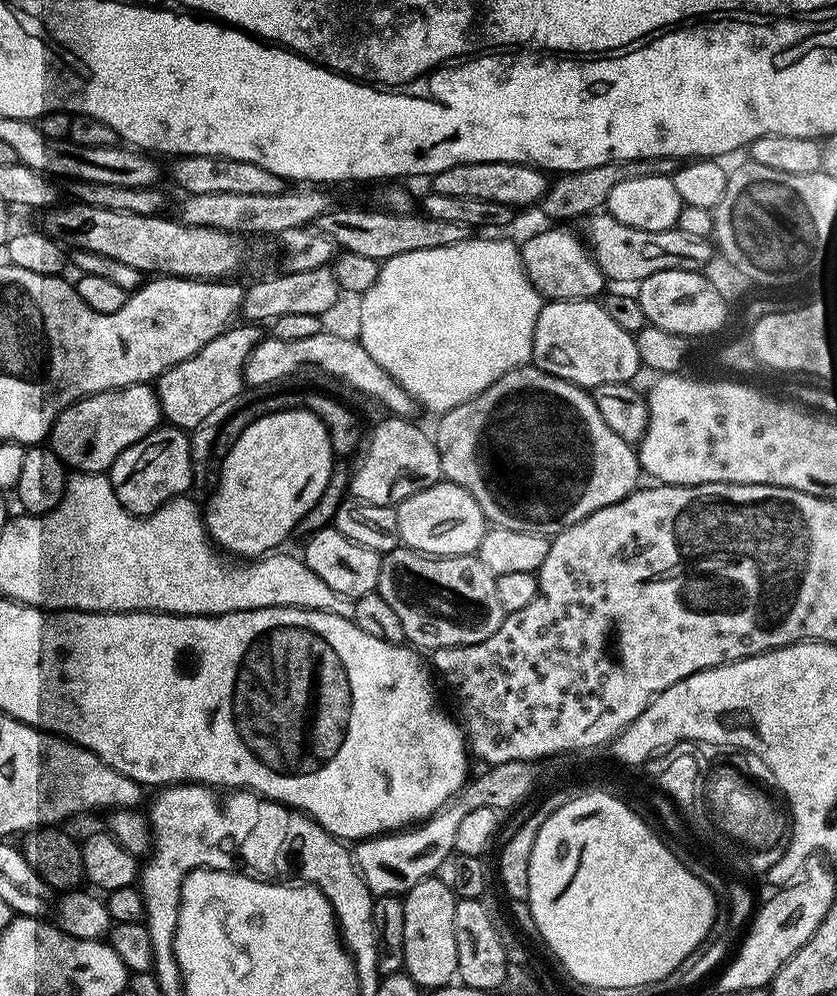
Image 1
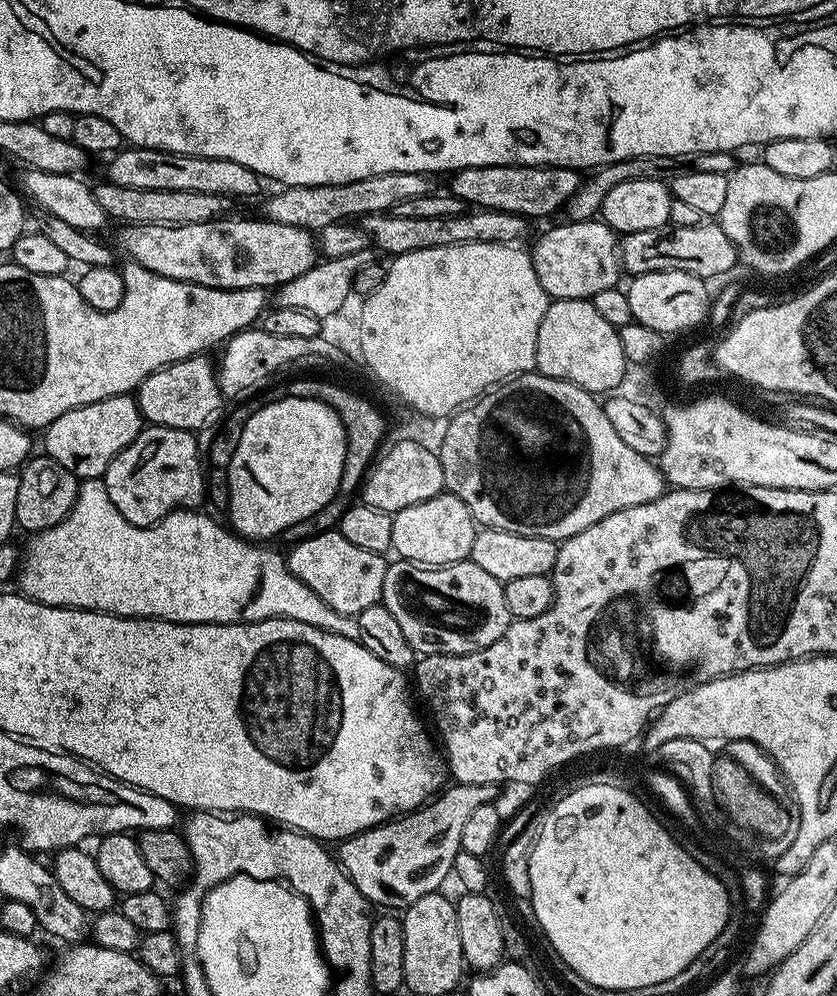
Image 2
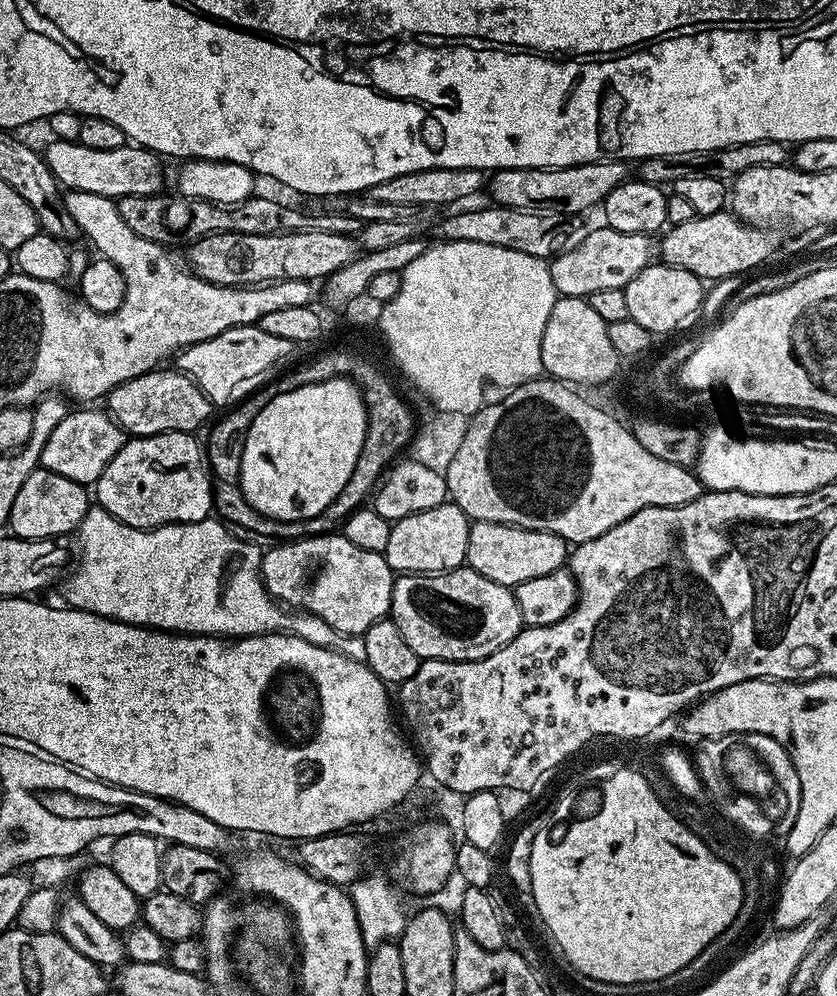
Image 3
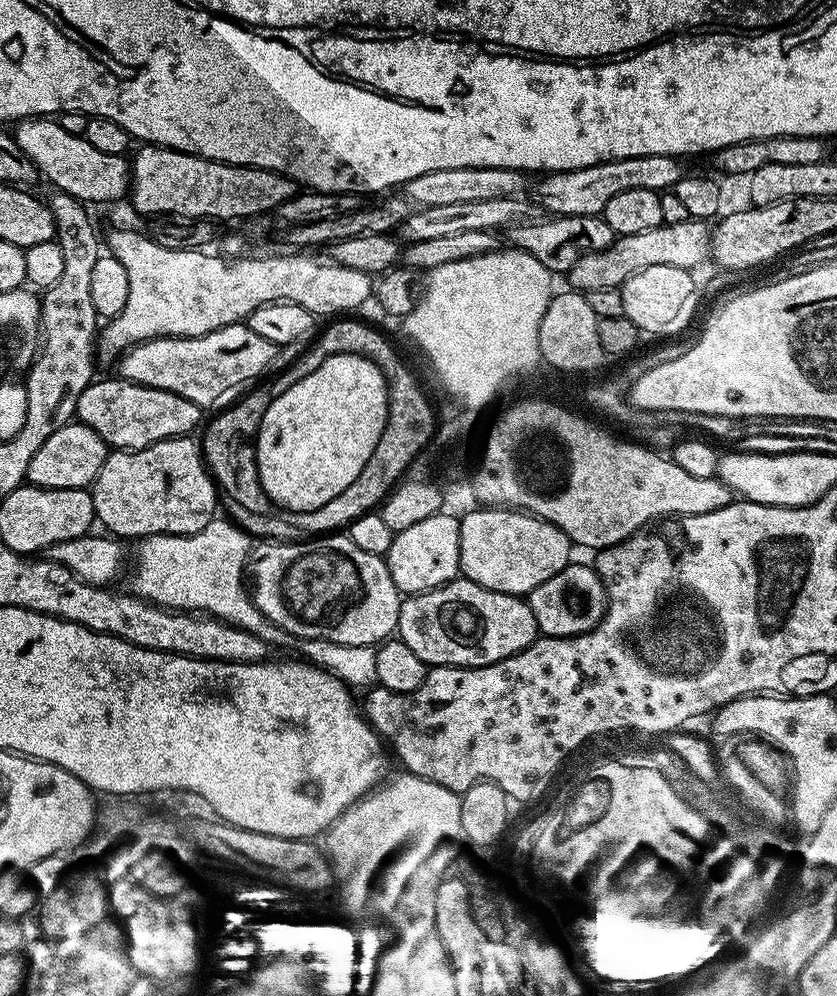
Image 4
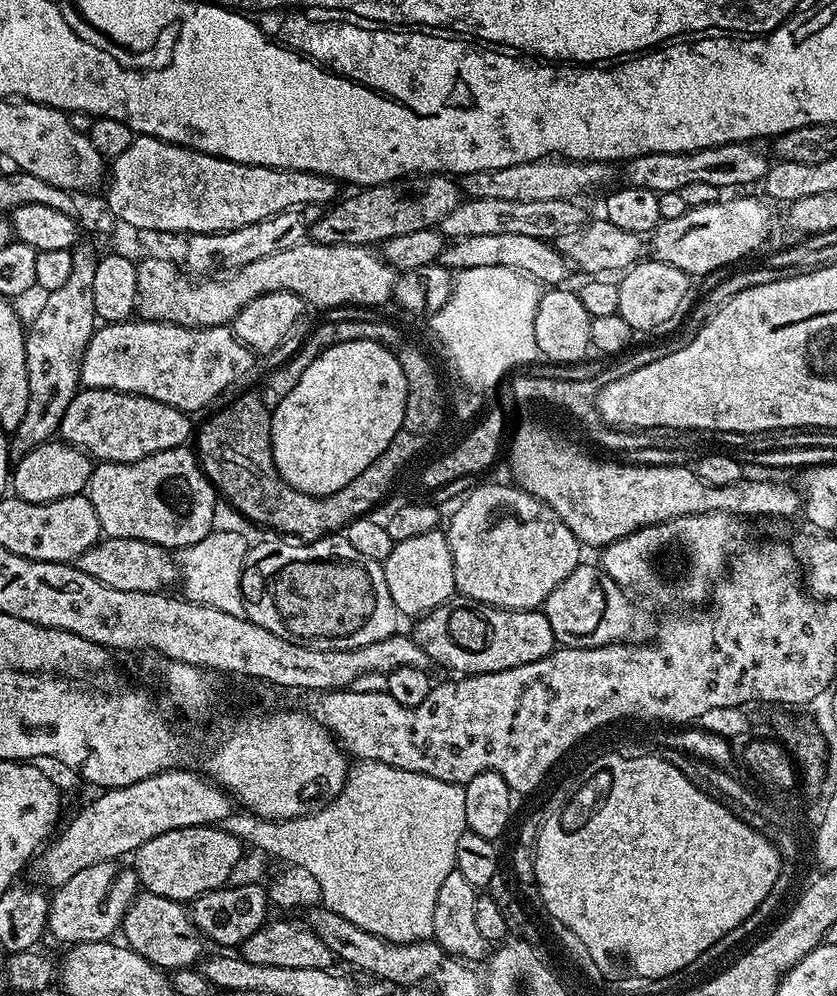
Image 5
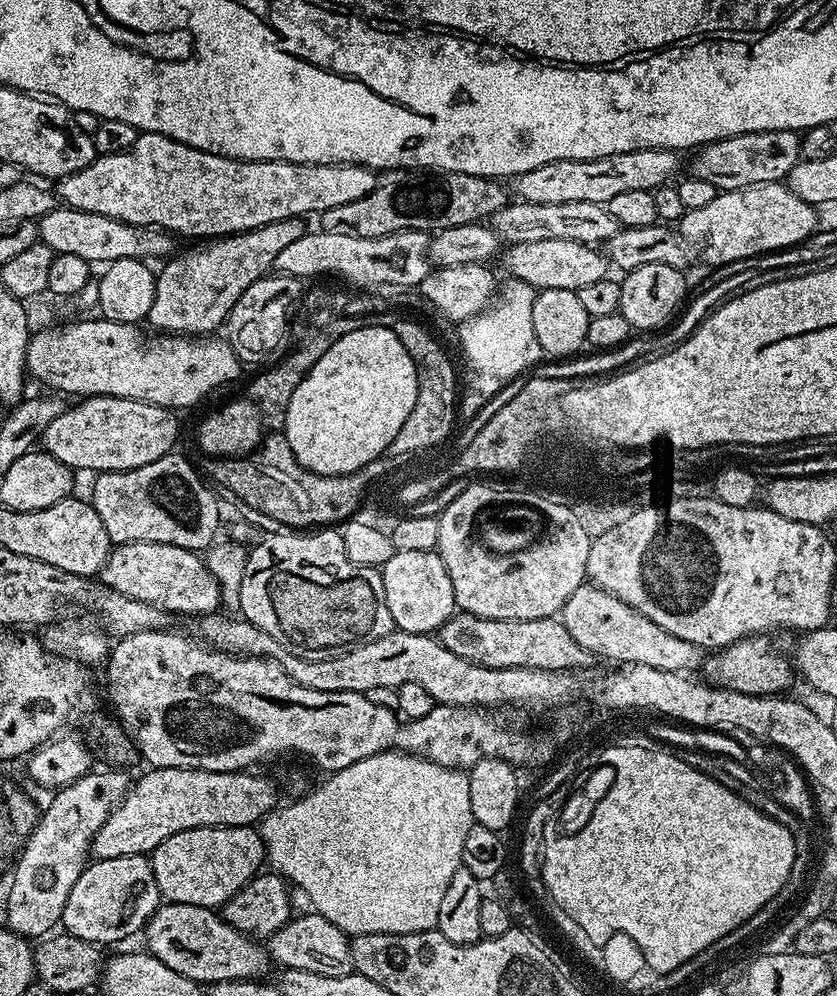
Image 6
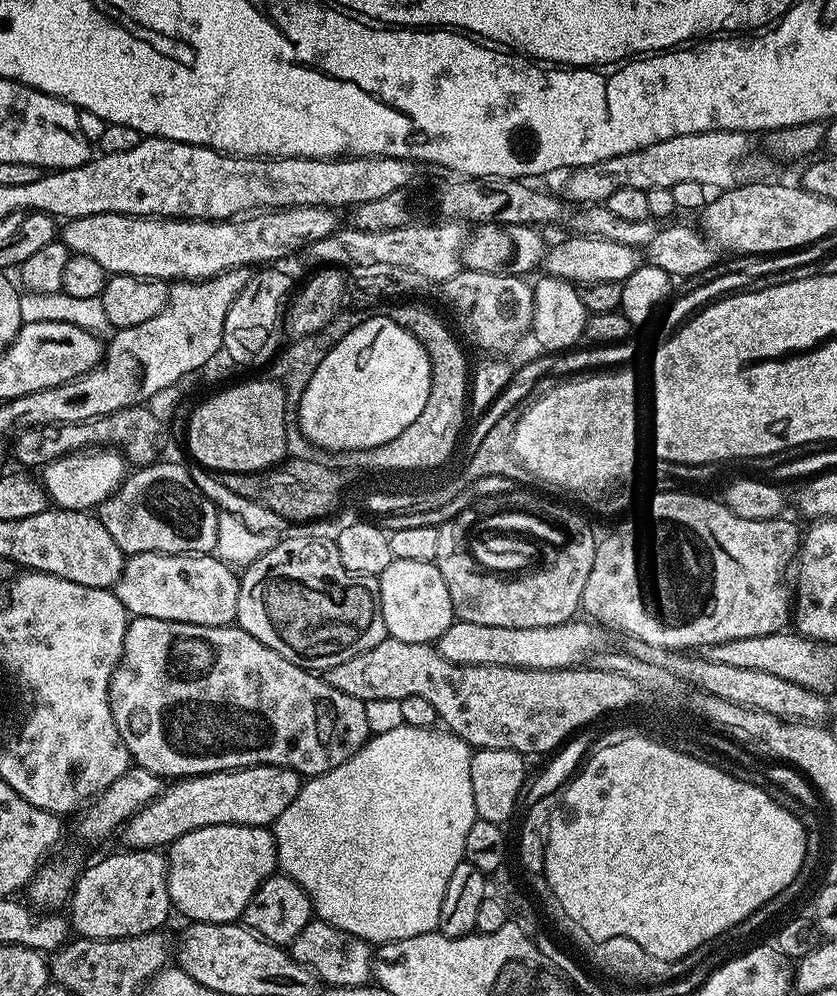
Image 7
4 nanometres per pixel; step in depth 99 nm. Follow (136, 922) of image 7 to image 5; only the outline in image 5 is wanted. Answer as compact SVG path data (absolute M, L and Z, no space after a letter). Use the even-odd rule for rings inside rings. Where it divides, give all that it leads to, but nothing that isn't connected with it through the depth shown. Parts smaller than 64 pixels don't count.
M107 860L94 866L86 866L86 870L78 870L70 882L51 893L48 902L47 931L64 946L85 944L108 940L117 935L124 923L126 910L138 895L138 881L135 868L124 862Z

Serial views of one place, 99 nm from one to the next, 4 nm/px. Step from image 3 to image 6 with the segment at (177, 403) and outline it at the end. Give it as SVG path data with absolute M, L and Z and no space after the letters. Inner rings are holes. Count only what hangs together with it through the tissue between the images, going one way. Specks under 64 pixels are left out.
M86 396L75 401L73 406L65 407L62 414L58 414L58 418L54 418L54 422L50 422L50 426L46 426L46 430L40 435L38 444L43 451L50 453L54 458L58 458L58 462L62 462L68 468L84 472L92 472L91 474L99 474L102 472L125 472L126 470L134 470L138 466L150 466L150 462L158 462L158 458L169 455L173 451L172 448L176 444L176 420L169 409L162 406L154 406L150 402L142 402L134 398L114 398L113 396Z

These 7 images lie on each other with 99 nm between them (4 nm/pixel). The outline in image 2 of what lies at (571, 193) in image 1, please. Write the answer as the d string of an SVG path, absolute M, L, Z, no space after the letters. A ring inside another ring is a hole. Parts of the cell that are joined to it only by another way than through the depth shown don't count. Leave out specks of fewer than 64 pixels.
M695 152L694 154L654 154L653 156L635 156L626 158L622 162L606 164L602 168L597 168L591 173L589 178L581 179L578 190L568 199L566 214L568 220L582 222L583 220L595 220L599 217L602 202L606 202L606 194L614 190L614 186L621 182L638 182L639 180L663 180L670 182L674 178L679 178L681 174L695 174L710 172L710 174L722 174L728 176L737 167L737 157L730 152Z

